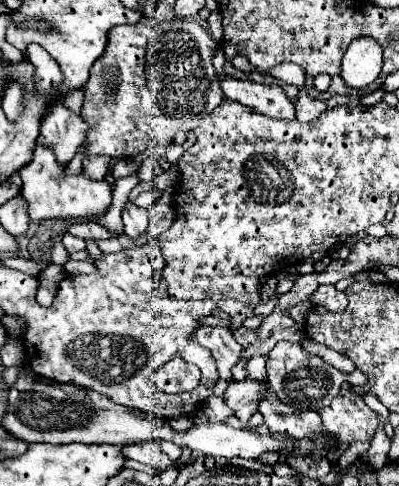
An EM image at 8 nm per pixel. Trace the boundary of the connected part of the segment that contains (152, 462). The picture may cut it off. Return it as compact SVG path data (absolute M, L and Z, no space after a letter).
M149 440L149 442L143 442L143 444L129 444L125 448L125 454L133 460L139 460L147 466L151 466L153 470L167 470L171 466L183 466L181 460L173 462L169 460L161 450L159 450L159 442L157 440Z

